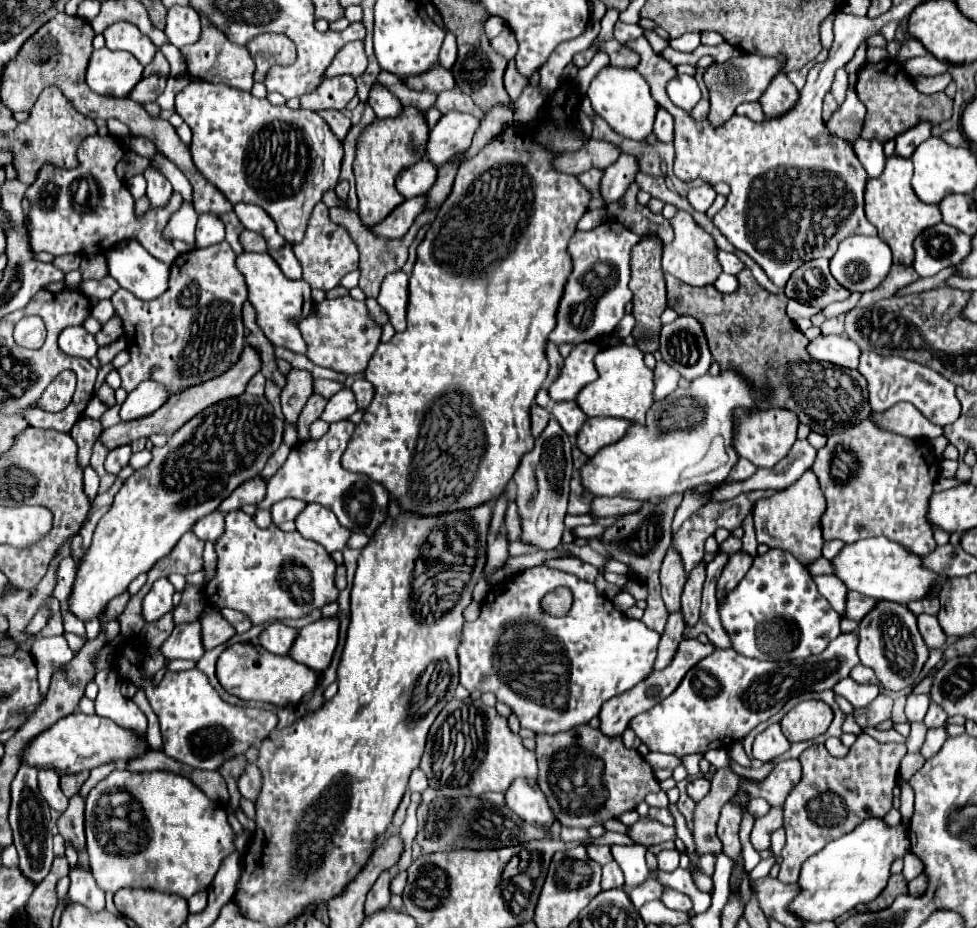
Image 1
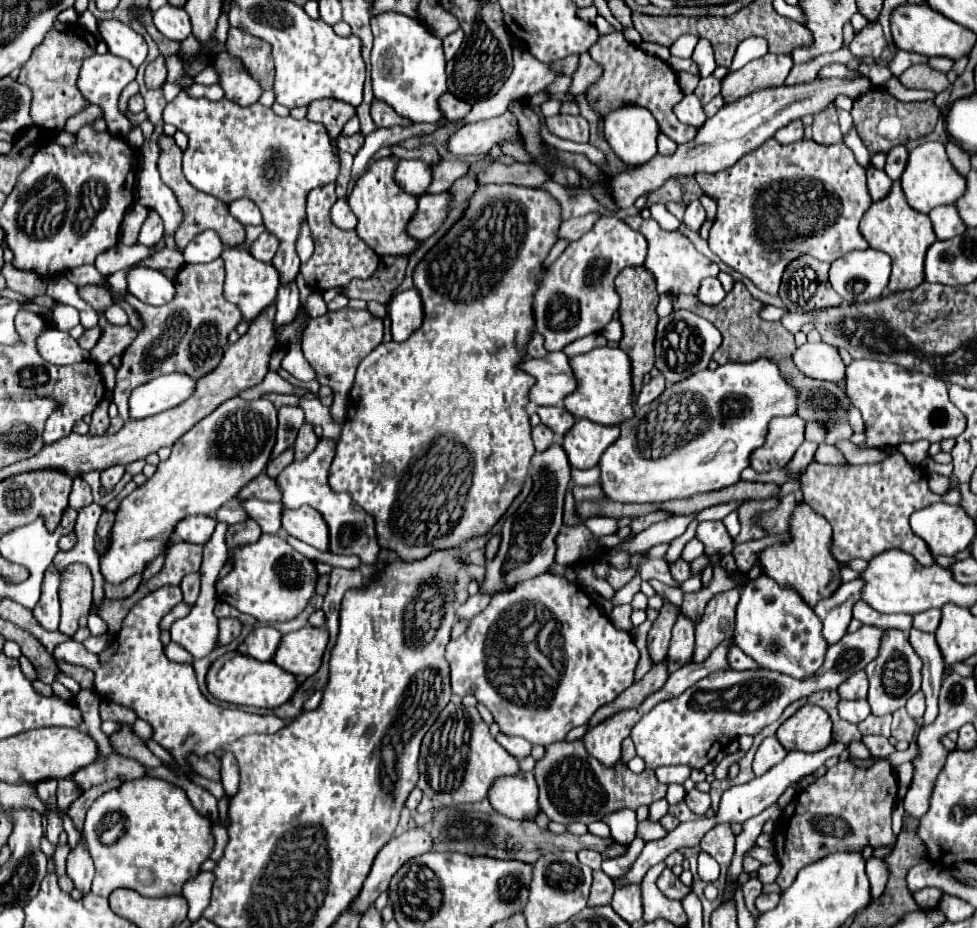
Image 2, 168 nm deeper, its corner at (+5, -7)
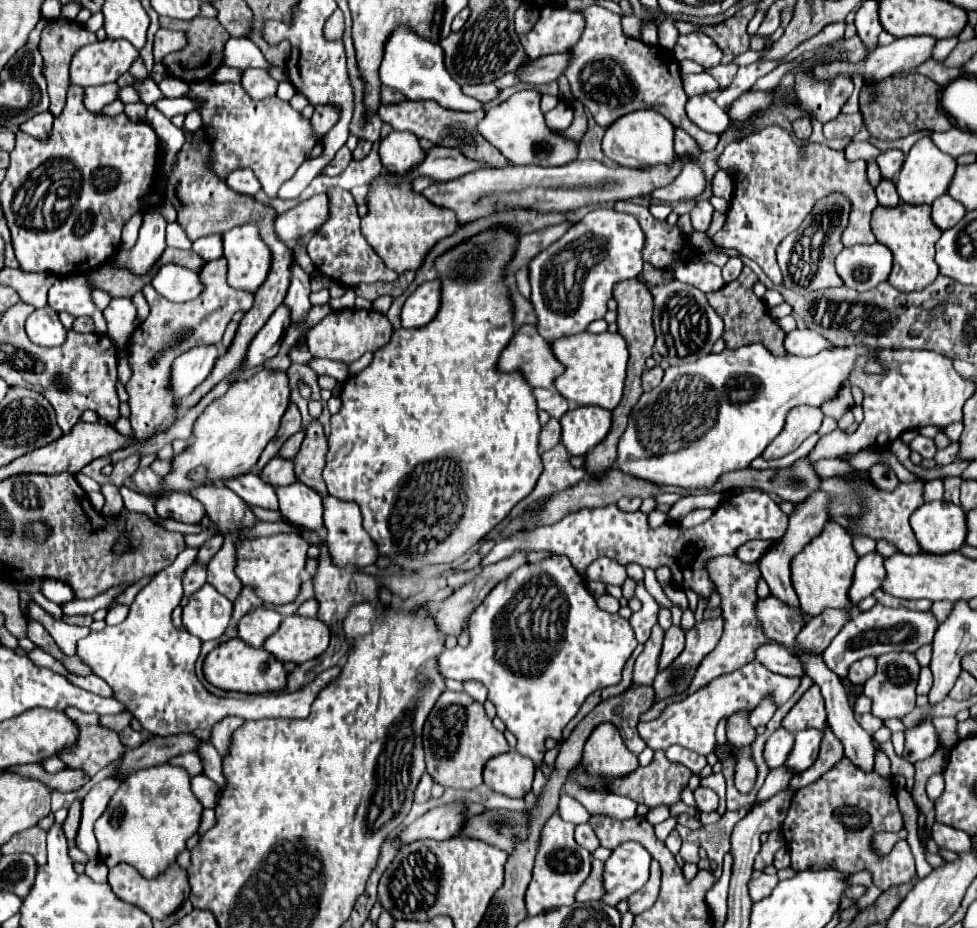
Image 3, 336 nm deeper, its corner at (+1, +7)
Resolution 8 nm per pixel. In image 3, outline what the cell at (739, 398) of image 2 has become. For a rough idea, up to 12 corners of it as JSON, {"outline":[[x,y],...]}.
{"outline":[[765,345],[669,367],[615,467],[709,489],[795,405],[819,407],[869,347]]}

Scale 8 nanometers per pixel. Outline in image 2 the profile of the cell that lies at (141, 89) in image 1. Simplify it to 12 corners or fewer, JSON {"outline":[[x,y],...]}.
{"outline":[[165,57],[145,69],[145,85],[159,89],[167,79]]}

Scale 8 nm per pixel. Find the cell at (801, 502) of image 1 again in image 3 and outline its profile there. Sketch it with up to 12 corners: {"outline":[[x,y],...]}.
{"outline":[[829,519],[791,561],[809,617],[845,607],[857,555]]}

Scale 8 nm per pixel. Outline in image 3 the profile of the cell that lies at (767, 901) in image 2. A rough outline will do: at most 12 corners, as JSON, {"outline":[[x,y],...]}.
{"outline":[[765,875],[749,881],[753,901],[765,899],[779,883],[777,875]]}

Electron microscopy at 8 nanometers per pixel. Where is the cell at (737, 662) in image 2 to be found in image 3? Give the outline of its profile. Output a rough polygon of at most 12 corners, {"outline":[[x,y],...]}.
{"outline":[[773,643],[759,645],[755,659],[781,675],[803,677],[789,651]]}

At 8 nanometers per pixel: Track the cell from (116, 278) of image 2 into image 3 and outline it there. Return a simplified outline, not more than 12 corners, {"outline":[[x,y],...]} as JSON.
{"outline":[[179,223],[167,225],[167,245],[191,249],[191,241]]}

